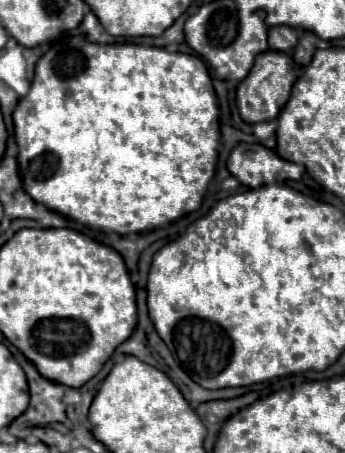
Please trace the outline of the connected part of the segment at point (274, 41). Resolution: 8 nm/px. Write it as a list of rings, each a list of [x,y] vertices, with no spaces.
[[[279,25],[279,27],[269,27],[269,47],[273,51],[281,53],[291,53],[297,45],[297,33],[291,27]]]

